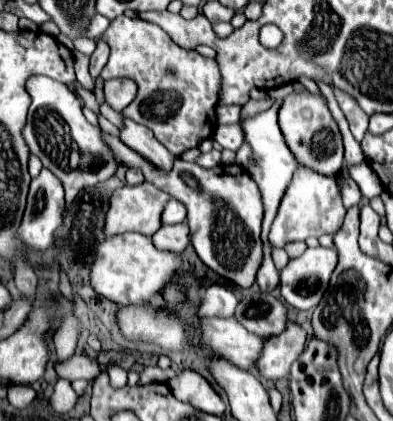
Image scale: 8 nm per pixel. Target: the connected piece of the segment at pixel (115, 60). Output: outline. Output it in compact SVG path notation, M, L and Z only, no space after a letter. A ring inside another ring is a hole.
M120 16L110 22L108 30L102 34L102 40L110 46L110 58L108 64L102 70L102 78L120 78L126 76L136 82L138 94L132 100L132 104L122 110L122 114L138 124L144 124L154 132L154 136L172 152L182 154L190 148L196 148L202 140L206 140L216 130L216 102L218 102L218 90L220 90L220 72L218 64L212 58L204 58L194 50L184 50L178 44L168 38L168 34L148 22L138 22L138 18Z

